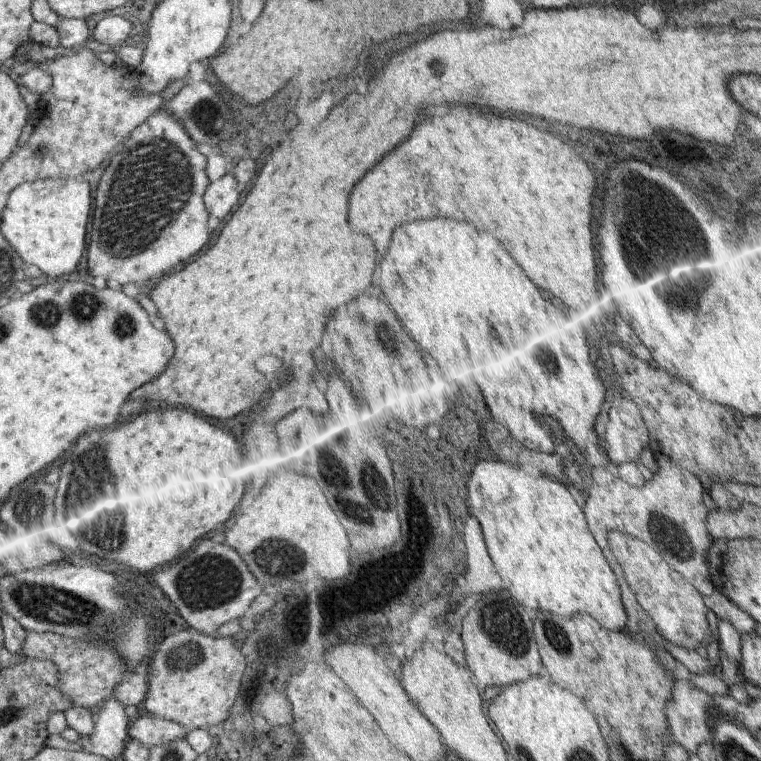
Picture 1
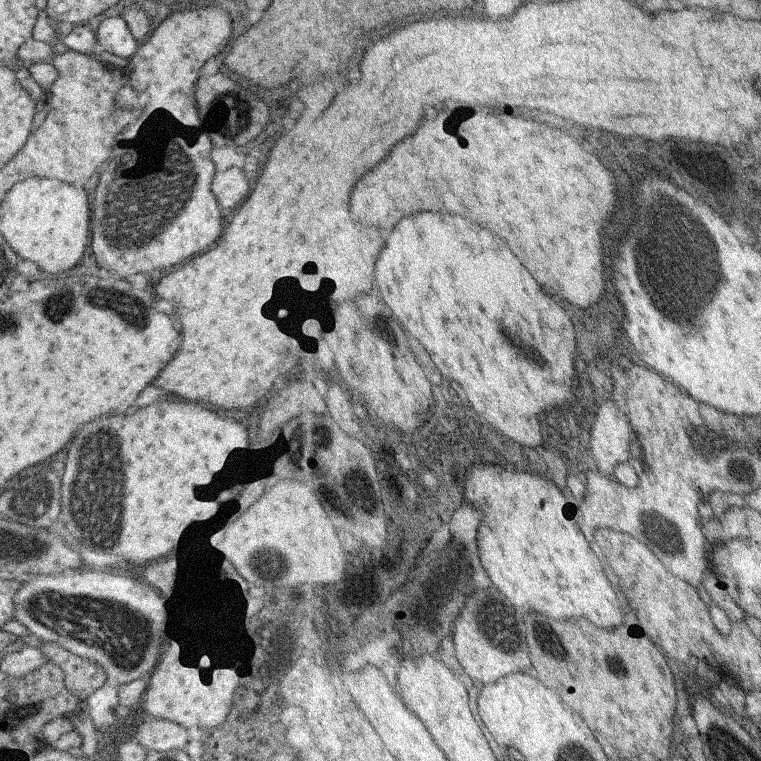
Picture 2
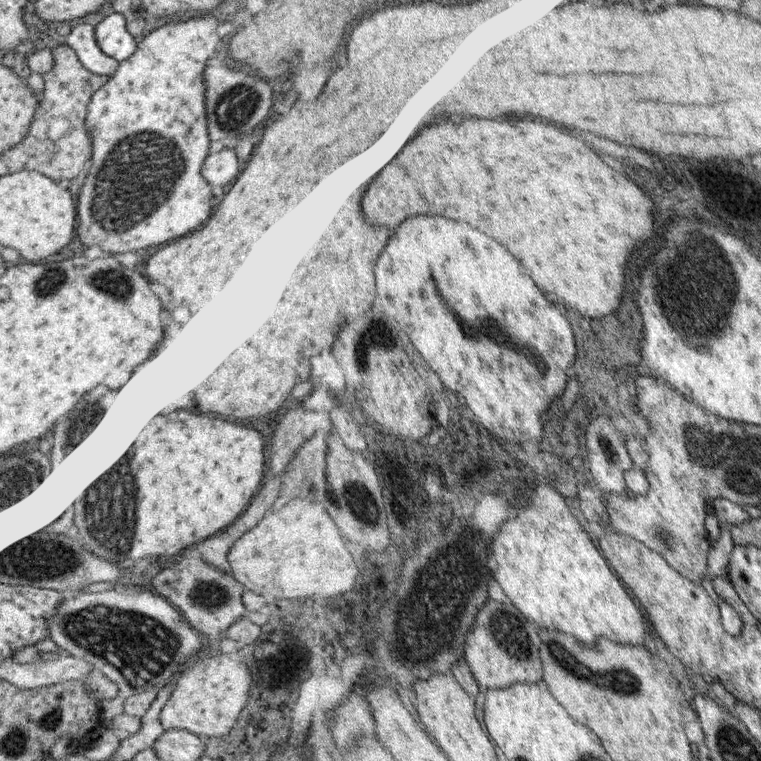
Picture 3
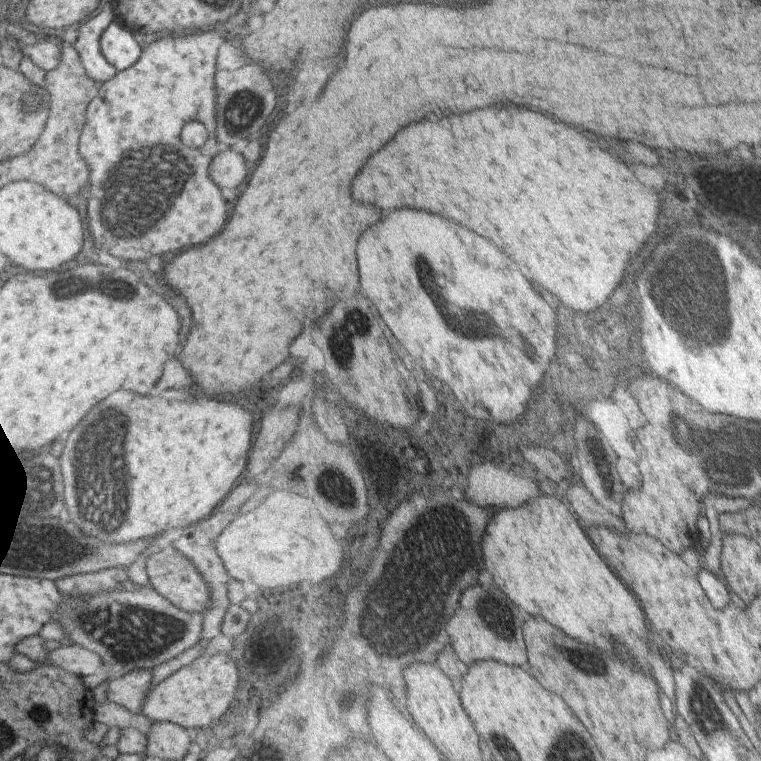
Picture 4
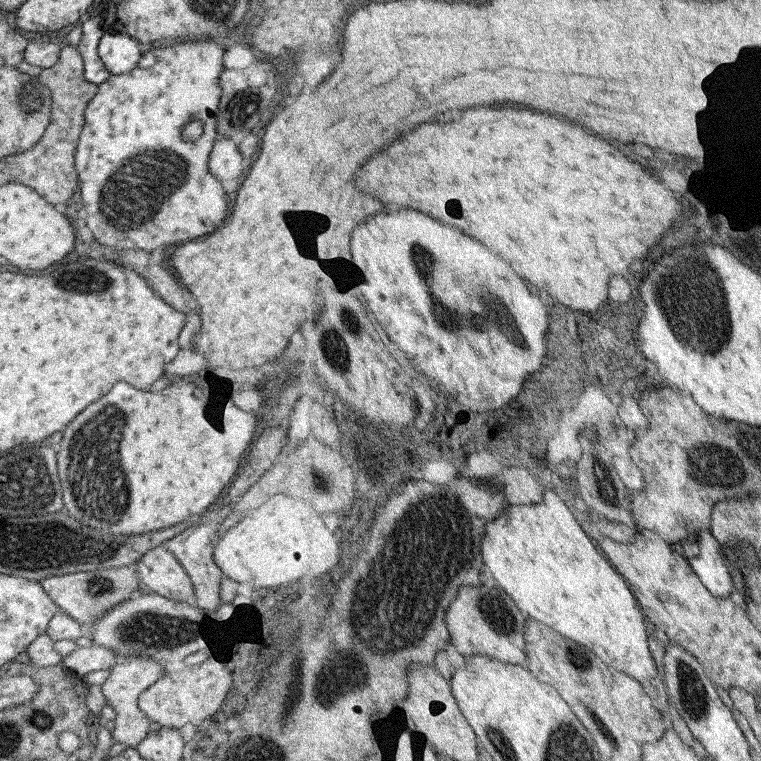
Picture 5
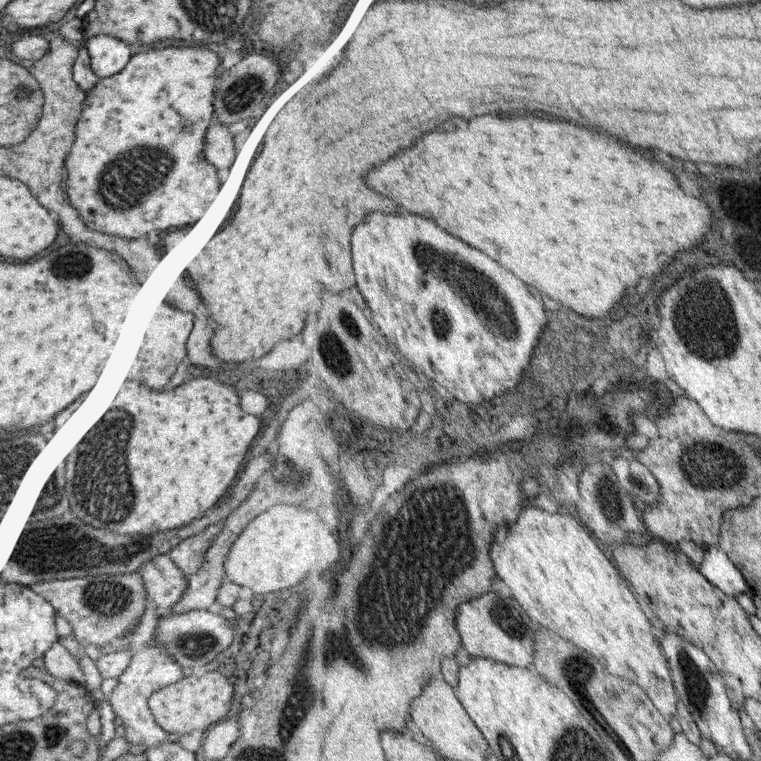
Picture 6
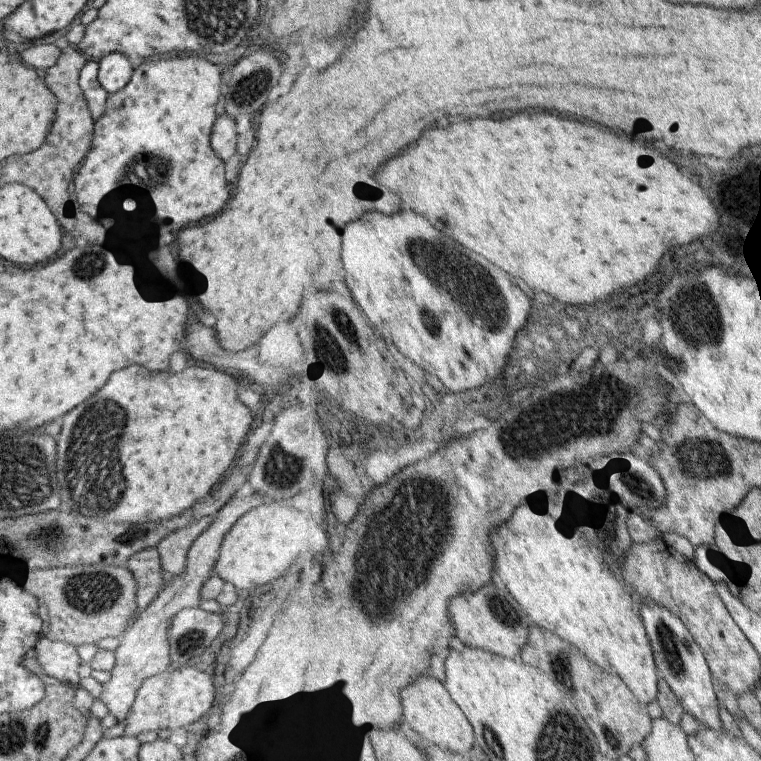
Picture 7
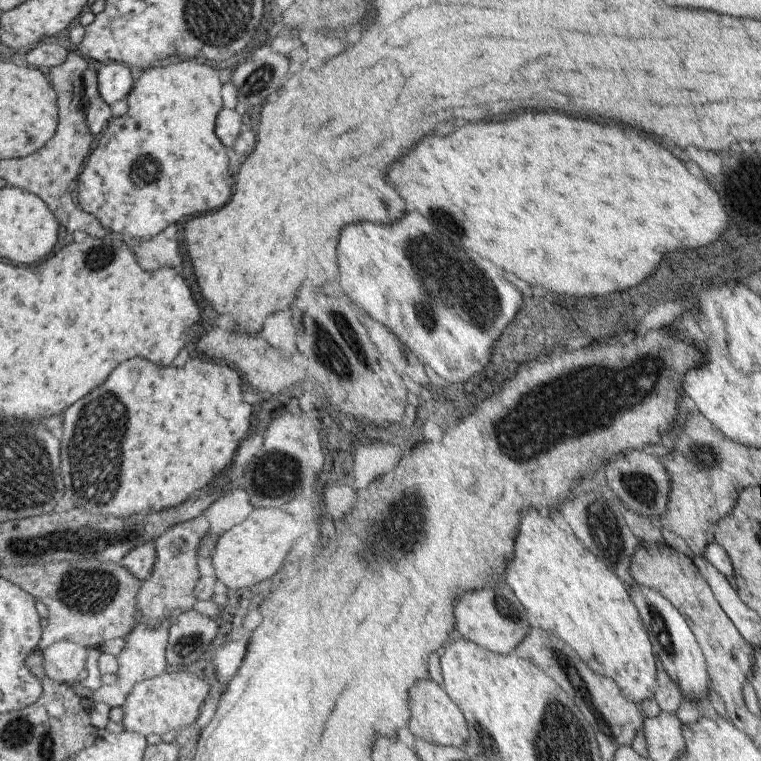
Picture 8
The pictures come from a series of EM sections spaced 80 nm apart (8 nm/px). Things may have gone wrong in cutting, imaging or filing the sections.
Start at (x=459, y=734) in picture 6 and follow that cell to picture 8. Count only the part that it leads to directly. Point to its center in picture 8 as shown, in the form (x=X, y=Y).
(x=436, y=717)

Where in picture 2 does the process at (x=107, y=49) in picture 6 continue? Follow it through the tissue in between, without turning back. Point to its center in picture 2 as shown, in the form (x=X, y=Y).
(x=113, y=35)

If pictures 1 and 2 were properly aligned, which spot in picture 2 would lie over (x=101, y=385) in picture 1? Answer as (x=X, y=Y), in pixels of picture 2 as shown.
(x=106, y=383)

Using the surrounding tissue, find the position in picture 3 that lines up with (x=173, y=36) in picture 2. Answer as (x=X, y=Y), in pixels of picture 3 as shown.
(x=170, y=33)

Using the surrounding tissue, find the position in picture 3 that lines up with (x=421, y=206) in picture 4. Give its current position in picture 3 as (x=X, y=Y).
(x=427, y=212)

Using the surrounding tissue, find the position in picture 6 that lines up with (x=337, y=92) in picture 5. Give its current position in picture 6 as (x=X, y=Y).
(x=340, y=94)

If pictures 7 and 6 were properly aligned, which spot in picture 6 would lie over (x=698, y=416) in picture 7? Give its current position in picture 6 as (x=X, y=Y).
(x=703, y=420)

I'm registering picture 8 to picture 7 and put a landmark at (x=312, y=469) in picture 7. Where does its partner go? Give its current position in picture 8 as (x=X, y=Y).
(x=312, y=469)

